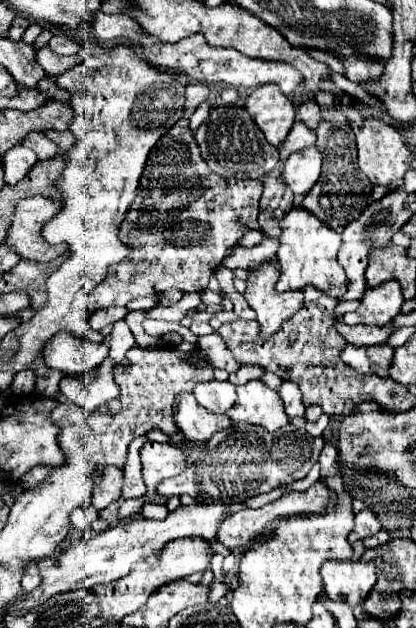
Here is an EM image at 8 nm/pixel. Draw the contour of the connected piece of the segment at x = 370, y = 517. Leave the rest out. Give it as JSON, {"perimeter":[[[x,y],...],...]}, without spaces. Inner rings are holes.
{"perimeter":[[[362,510],[356,514],[356,526],[350,532],[350,542],[362,540],[366,536],[374,536],[378,530],[380,530],[380,520],[376,518],[376,514],[370,510]]]}

